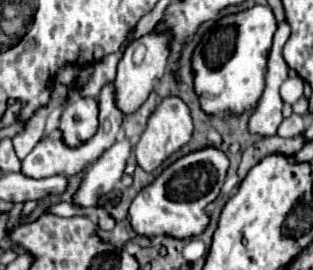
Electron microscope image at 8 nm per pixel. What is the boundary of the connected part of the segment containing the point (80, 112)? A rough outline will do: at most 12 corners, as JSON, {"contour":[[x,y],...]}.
{"contour":[[75,97],[59,119],[69,147],[97,131],[97,99]]}

